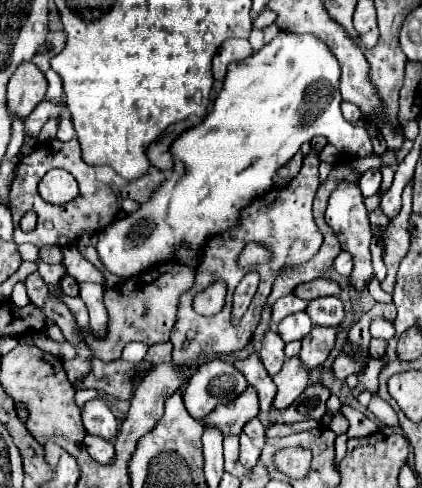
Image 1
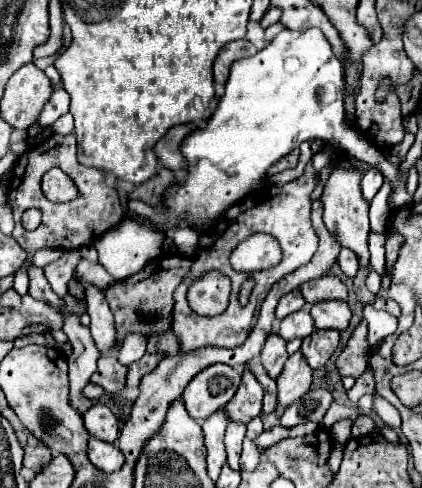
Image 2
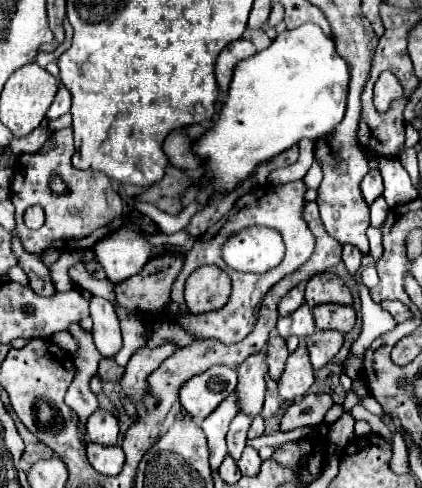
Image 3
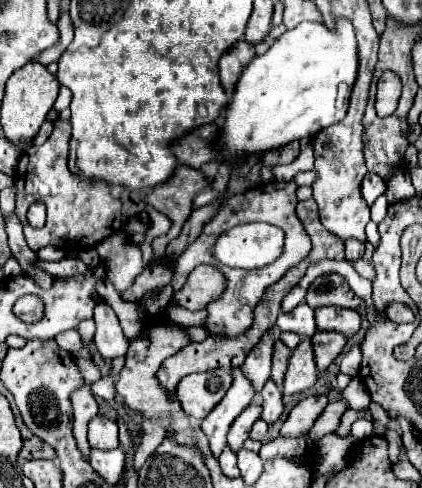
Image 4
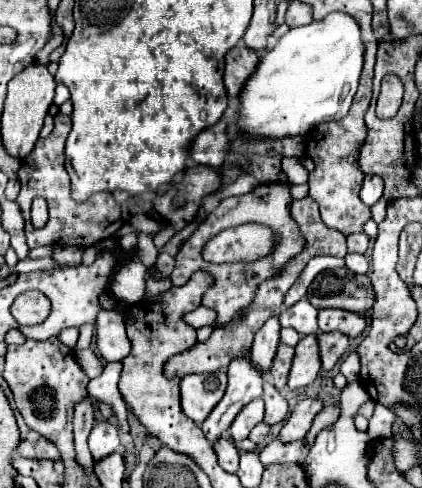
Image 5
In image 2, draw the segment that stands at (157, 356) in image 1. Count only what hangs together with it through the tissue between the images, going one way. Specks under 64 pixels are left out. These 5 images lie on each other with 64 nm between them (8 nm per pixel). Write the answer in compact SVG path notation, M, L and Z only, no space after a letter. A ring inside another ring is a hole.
M168 330L162 336L148 338L148 354L164 354L164 356L178 354L178 340L172 334L172 330Z

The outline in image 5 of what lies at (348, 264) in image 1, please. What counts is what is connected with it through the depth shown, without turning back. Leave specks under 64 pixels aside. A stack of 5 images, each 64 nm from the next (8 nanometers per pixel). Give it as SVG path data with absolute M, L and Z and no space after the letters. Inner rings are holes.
M364 232L360 234L350 234L348 236L348 252L356 252L356 254L364 254L368 248L368 236Z

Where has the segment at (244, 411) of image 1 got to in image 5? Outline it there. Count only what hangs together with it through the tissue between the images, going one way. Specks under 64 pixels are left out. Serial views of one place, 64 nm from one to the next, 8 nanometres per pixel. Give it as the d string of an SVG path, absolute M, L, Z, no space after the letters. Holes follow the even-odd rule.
M274 316L256 332L254 344L250 348L252 360L256 360L256 364L260 364L260 368L264 368L264 374L272 366L272 358L276 354L278 342L280 342L280 324L278 324L278 318Z

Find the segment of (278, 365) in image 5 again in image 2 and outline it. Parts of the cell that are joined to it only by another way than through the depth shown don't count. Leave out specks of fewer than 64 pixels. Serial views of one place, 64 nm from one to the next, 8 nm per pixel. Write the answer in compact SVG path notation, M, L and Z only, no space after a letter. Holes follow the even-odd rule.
M270 334L264 348L262 348L262 354L260 354L260 362L264 364L268 376L276 378L282 372L286 360L288 360L286 342L278 334Z

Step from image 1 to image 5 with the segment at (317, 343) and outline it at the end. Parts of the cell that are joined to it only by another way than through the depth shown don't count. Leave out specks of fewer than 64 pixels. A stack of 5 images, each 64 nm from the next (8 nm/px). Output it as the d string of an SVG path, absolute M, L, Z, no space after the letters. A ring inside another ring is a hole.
M322 332L318 334L318 344L320 344L322 370L332 370L334 364L340 360L340 356L348 350L350 340L340 332Z

